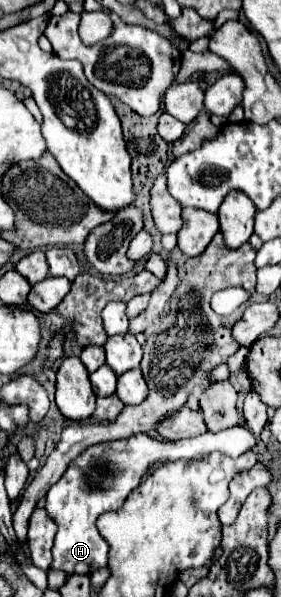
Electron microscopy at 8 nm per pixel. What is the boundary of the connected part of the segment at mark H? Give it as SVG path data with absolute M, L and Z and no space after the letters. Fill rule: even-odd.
M229 427L219 433L209 431L205 435L181 439L181 441L159 441L145 433L139 433L129 439L91 445L77 459L69 463L63 477L49 489L49 499L45 497L45 509L59 527L53 545L53 563L49 569L63 571L67 573L67 577L71 577L75 573L91 575L107 565L109 547L101 539L95 521L99 515L119 509L125 503L125 499L131 495L131 491L139 487L143 475L151 469L151 465L163 461L177 461L177 459L193 461L213 451L219 451L235 459L255 449L255 445L257 445L255 433L245 427Z

